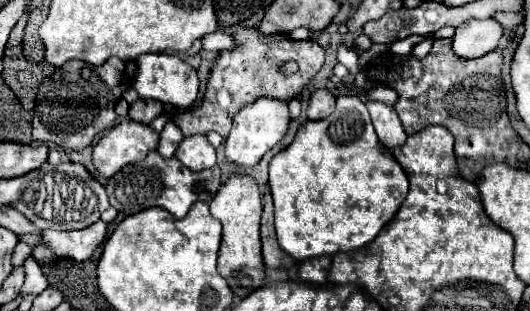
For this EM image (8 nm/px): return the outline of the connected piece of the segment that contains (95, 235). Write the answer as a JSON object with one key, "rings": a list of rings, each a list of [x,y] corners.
{"rings":[[[103,221],[93,223],[83,231],[43,231],[43,243],[51,247],[57,257],[67,257],[73,261],[87,261],[93,251],[105,241],[107,225]]]}

